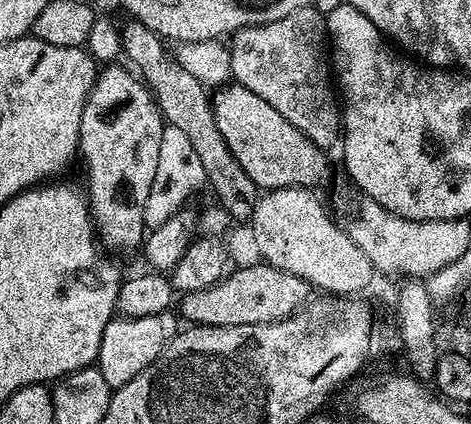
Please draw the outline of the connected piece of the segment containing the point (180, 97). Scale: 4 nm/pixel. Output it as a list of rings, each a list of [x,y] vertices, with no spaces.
[[[135,20],[123,23],[120,31],[120,45],[123,57],[129,58],[136,65],[135,73],[142,79],[144,85],[151,91],[157,108],[167,125],[178,128],[187,135],[194,144],[198,157],[202,160],[207,185],[216,193],[219,209],[223,210],[229,219],[247,223],[252,216],[252,210],[258,201],[258,187],[246,172],[238,165],[238,160],[226,148],[226,140],[222,140],[222,132],[218,132],[218,122],[214,120],[212,98],[209,87],[201,84],[190,72],[182,68],[175,57],[168,54],[169,47],[165,39],[155,34],[146,24]]]

